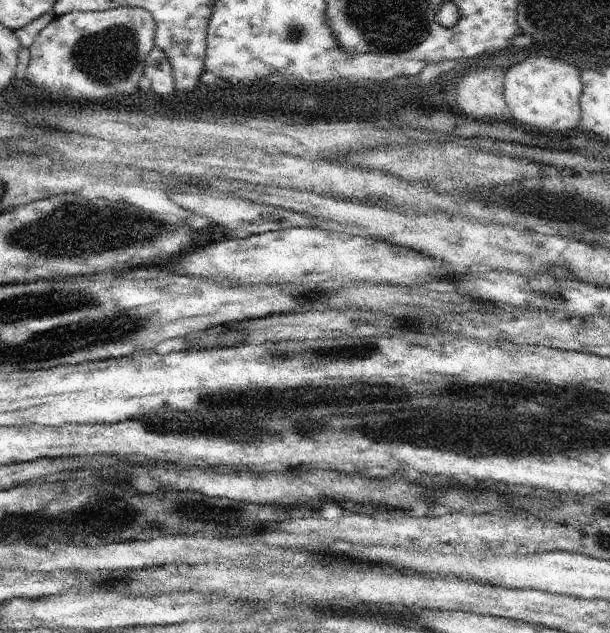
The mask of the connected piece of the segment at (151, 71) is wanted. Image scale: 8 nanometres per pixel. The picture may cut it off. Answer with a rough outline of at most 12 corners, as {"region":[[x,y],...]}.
{"region":[[154,46],[145,59],[150,89],[168,97],[175,91],[167,53]]}

